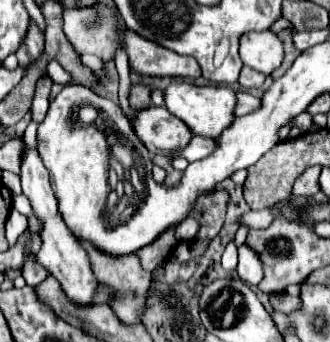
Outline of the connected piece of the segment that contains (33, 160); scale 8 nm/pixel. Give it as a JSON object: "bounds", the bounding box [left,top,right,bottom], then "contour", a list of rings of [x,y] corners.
{"bounds":[20,147,96,305],"contour":[[[30,147],[24,149],[24,161],[22,161],[20,179],[22,179],[22,193],[28,197],[28,201],[32,205],[32,211],[34,211],[34,217],[42,225],[42,229],[40,229],[42,249],[38,251],[36,261],[42,267],[46,267],[60,281],[64,293],[72,301],[82,303],[82,305],[90,303],[92,295],[94,295],[94,289],[96,289],[96,277],[92,275],[86,251],[80,247],[74,233],[68,231],[68,225],[64,223],[64,219],[62,219],[62,215],[58,211],[58,199],[54,197],[54,191],[52,191],[50,181],[48,181],[48,171],[46,171],[46,167],[44,167],[44,163],[42,163],[36,149],[30,149]]]}

